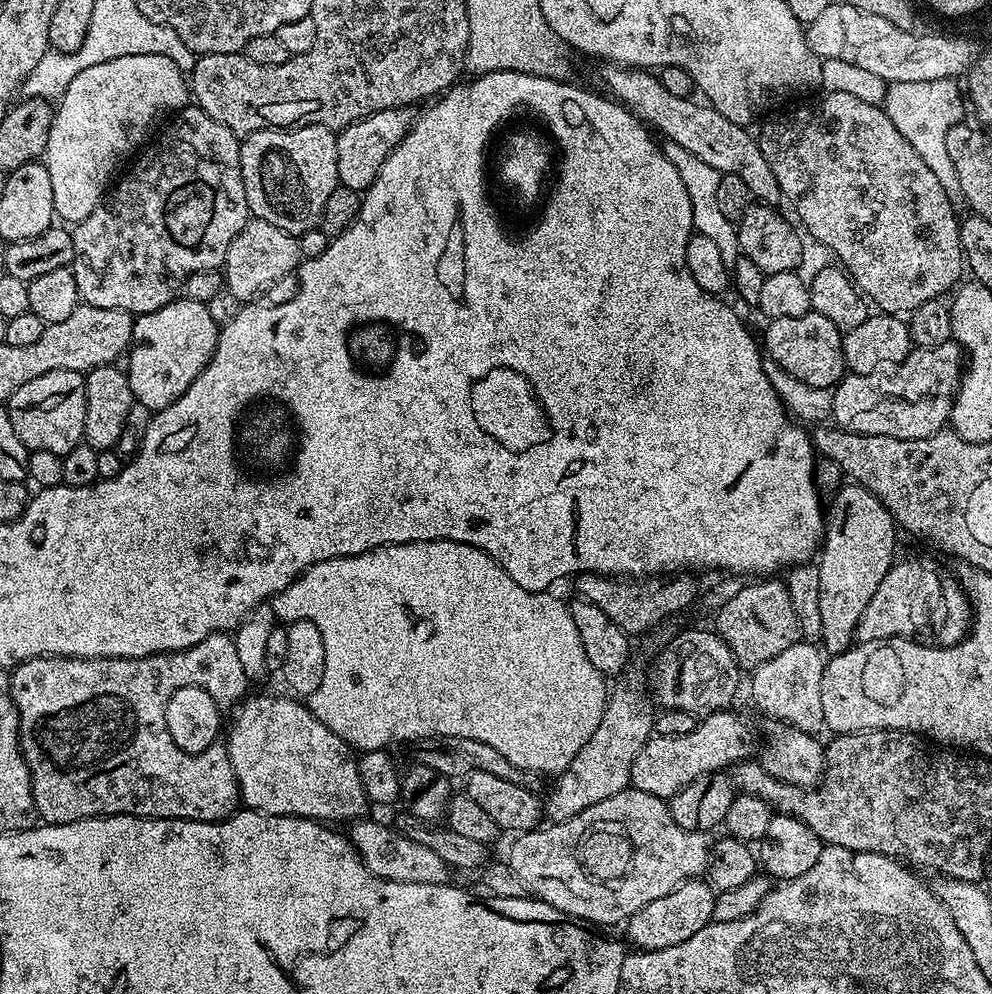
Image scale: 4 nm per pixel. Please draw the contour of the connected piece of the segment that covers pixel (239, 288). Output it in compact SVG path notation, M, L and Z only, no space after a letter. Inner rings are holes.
M249 219L248 224L230 242L230 250L222 265L222 280L227 292L241 302L252 302L257 299L259 292L267 290L271 284L279 282L283 276L297 271L302 257L299 239L286 230L278 230L278 226L270 226L265 220Z

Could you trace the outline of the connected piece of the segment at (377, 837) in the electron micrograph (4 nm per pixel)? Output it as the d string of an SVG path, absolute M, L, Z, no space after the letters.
M361 818L351 825L350 839L360 861L374 874L383 880L394 882L422 882L423 884L447 884L450 880L450 869L434 850L422 846L422 842L414 842L396 831L395 827L378 824L372 818Z

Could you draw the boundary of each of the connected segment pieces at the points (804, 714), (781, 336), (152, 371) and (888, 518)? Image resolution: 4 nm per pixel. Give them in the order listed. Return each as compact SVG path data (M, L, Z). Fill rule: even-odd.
M797 642L787 650L782 650L775 658L770 658L770 662L762 662L752 673L752 700L768 716L773 716L773 721L781 725L797 728L803 732L819 733L819 728L825 727L824 715L822 714L822 674L826 656L815 643Z
M811 311L802 314L802 318L778 318L768 320L768 329L762 336L762 348L767 359L773 360L779 368L786 370L798 382L806 382L806 386L835 389L844 379L844 355L842 342L844 337L840 329L830 322L830 318L822 318L822 314Z
M177 298L158 310L137 315L132 321L132 347L126 356L126 371L133 401L146 406L154 414L173 404L212 361L217 335L218 327L214 319L210 318L207 304L199 304L187 298Z
M855 482L837 494L826 508L822 551L818 556L818 607L822 613L819 643L828 654L839 654L853 647L862 610L874 598L874 590L891 570L896 552L896 519L870 490Z

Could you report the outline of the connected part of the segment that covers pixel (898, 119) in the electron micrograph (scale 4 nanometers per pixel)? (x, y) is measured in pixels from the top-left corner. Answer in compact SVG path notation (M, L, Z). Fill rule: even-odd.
M943 76L930 82L898 82L897 84L888 84L884 93L883 110L902 134L906 142L918 150L922 162L934 170L938 177L938 182L946 190L948 197L956 202L961 199L960 187L958 186L958 174L954 174L954 162L950 158L949 151L946 150L946 134L956 124L965 119L964 108L966 112L966 100L962 95L955 79Z

